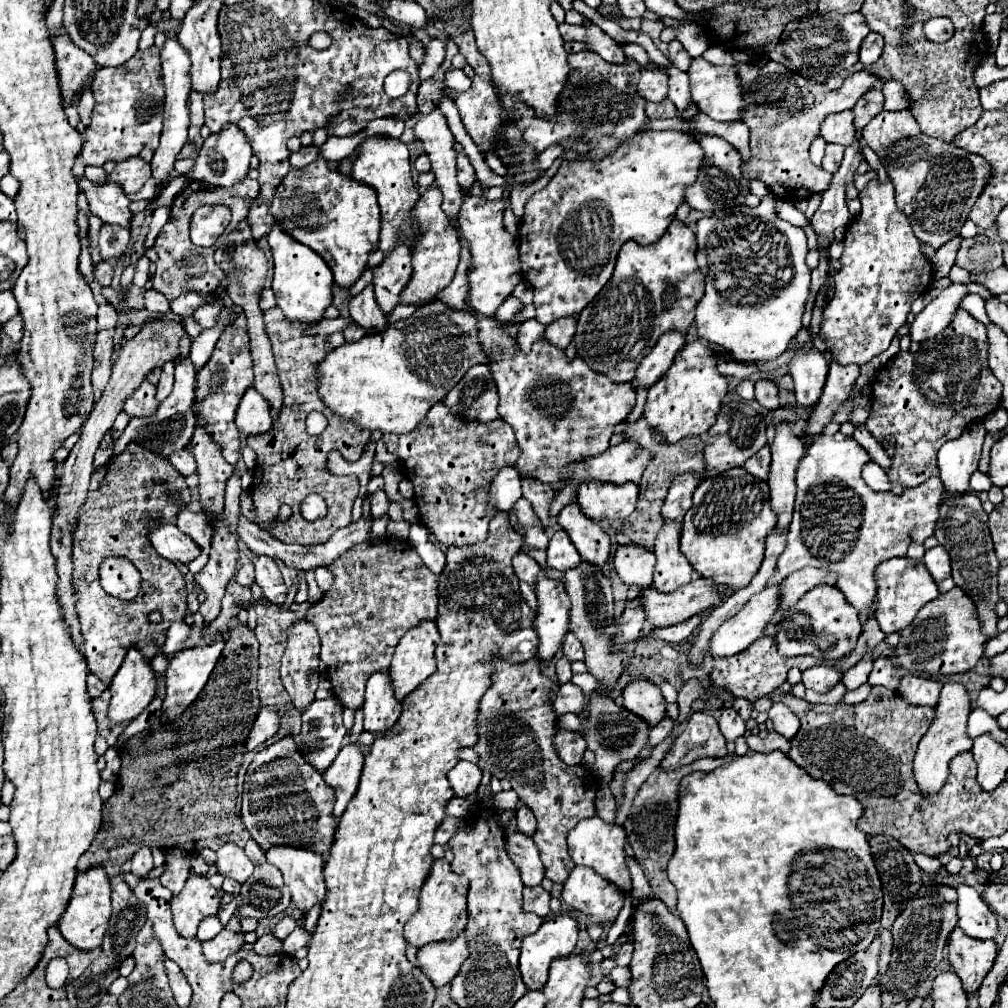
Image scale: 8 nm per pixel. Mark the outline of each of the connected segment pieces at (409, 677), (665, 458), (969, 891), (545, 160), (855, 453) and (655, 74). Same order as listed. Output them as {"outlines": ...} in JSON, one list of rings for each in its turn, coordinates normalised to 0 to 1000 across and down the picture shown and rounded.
{"outlines":[[[[423,616],[413,624],[407,624],[393,642],[393,652],[389,654],[389,662],[385,666],[389,684],[397,695],[413,684],[425,670],[433,664],[431,644],[437,638],[437,628],[431,616]]],[[[641,416],[623,420],[621,432],[623,432],[623,436],[639,441],[639,445],[643,445],[649,451],[649,455],[645,457],[643,465],[639,467],[639,473],[635,479],[635,487],[637,487],[639,495],[659,495],[669,473],[673,473],[677,469],[698,469],[698,441],[700,441],[700,438],[696,434],[679,434],[673,439],[661,439],[661,436],[651,426],[647,426],[647,422]]],[[[950,878],[950,910],[950,920],[966,932],[978,934],[990,928],[988,908],[962,878]]],[[[548,144],[548,146],[544,146],[542,150],[538,150],[536,152],[536,158],[534,158],[534,166],[536,168],[544,168],[558,152],[560,152],[562,148],[558,146],[558,144]]],[[[835,430],[815,432],[794,455],[790,467],[790,497],[788,513],[784,519],[782,541],[772,553],[774,572],[796,563],[821,564],[831,570],[831,584],[839,594],[857,606],[869,592],[869,563],[885,553],[897,553],[901,541],[917,539],[927,531],[933,515],[931,503],[935,495],[933,473],[925,473],[921,479],[907,485],[899,485],[895,491],[873,489],[859,481],[855,475],[855,463],[865,457],[855,441],[847,434]]],[[[639,68],[633,80],[633,92],[647,102],[659,100],[663,96],[663,76],[657,70]]]]}

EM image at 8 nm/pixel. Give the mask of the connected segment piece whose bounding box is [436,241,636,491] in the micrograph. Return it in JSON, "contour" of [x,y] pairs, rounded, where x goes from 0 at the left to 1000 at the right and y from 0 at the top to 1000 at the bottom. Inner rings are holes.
{"contour":[[[458,239],[458,257],[452,275],[440,289],[437,289],[437,293],[433,293],[433,297],[446,307],[464,309],[474,316],[476,342],[486,356],[484,364],[496,390],[494,410],[510,426],[518,445],[512,465],[548,481],[550,487],[556,487],[556,477],[563,475],[563,471],[558,469],[562,461],[599,449],[605,443],[609,424],[621,418],[631,402],[631,390],[625,380],[611,382],[603,378],[603,374],[593,372],[577,354],[563,358],[562,348],[546,342],[540,334],[534,334],[526,352],[520,352],[512,344],[512,338],[500,328],[502,322],[496,322],[488,314],[476,313],[464,305],[466,267],[466,245]]]}

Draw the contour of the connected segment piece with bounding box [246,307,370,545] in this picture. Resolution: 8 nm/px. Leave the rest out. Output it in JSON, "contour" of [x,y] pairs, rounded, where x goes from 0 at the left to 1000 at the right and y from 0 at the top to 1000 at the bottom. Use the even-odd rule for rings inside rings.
{"contour":[[[272,305],[268,309],[262,309],[262,320],[266,334],[270,338],[270,348],[274,354],[274,364],[276,364],[276,374],[280,382],[280,408],[274,414],[272,422],[268,428],[258,430],[258,432],[248,432],[244,439],[254,447],[256,457],[252,465],[252,475],[248,481],[248,493],[252,499],[252,519],[266,527],[272,535],[282,537],[282,539],[300,539],[300,541],[310,541],[310,537],[325,537],[333,525],[339,525],[349,519],[349,501],[355,493],[355,473],[345,471],[345,473],[335,473],[325,469],[323,465],[323,453],[329,445],[335,445],[341,455],[345,457],[355,457],[363,439],[367,438],[365,426],[359,426],[351,422],[349,418],[341,418],[339,414],[333,414],[329,410],[317,390],[315,390],[315,362],[321,358],[325,348],[329,344],[325,342],[325,334],[312,334],[306,332],[304,328],[312,320],[296,320],[296,318],[286,318],[280,311],[278,305]],[[310,408],[317,408],[323,412],[327,418],[325,424],[317,432],[306,432],[304,430],[304,412]],[[306,489],[317,489],[323,499],[325,499],[325,513],[317,517],[302,517],[298,513],[298,497]],[[278,501],[288,501],[290,503],[290,513],[288,517],[280,519],[274,517]]]}

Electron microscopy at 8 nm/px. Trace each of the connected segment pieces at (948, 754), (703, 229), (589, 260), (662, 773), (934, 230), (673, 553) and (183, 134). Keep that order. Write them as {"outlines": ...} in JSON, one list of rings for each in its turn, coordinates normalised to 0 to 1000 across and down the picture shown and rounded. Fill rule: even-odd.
{"outlines":[[[[946,676],[938,678],[933,686],[933,695],[929,699],[929,711],[927,711],[921,727],[915,731],[911,745],[909,745],[909,753],[907,753],[907,771],[917,789],[921,789],[921,791],[929,789],[940,771],[940,757],[944,755],[944,751],[958,743],[964,743],[964,733],[958,727],[958,717],[960,717],[962,705],[964,705],[964,701],[962,701],[962,689],[960,689],[958,682],[952,678],[946,678]]],[[[762,193],[750,207],[734,203],[716,213],[696,215],[690,223],[690,257],[700,273],[700,291],[690,303],[690,326],[694,334],[718,344],[732,360],[772,356],[796,324],[796,311],[804,285],[804,267],[798,261],[802,251],[800,233],[794,225],[776,219],[768,211],[768,201],[768,195]],[[768,233],[782,235],[782,253],[776,251],[776,245],[772,247],[774,257],[786,257],[788,273],[780,285],[774,285],[774,277],[760,267],[764,253],[752,255],[756,241],[760,241],[758,245],[764,249],[762,235],[766,237]],[[760,271],[766,275],[760,275]]],[[[635,130],[631,132],[629,136],[617,140],[617,144],[593,158],[593,160],[560,160],[558,166],[554,168],[554,172],[546,178],[546,182],[530,191],[524,201],[522,201],[522,209],[520,209],[520,215],[518,215],[518,221],[516,221],[516,233],[514,233],[514,239],[516,239],[516,261],[518,261],[518,275],[522,277],[522,281],[528,285],[530,289],[530,305],[532,305],[532,318],[540,320],[540,322],[546,322],[550,320],[552,316],[558,316],[558,314],[567,314],[567,313],[573,313],[593,291],[595,287],[605,279],[607,275],[607,269],[609,269],[609,263],[611,263],[611,257],[613,257],[613,249],[615,245],[621,241],[621,239],[631,239],[635,243],[645,243],[645,241],[651,241],[663,227],[663,223],[669,219],[671,215],[671,207],[679,201],[679,189],[681,186],[688,184],[690,176],[692,176],[692,168],[696,166],[696,158],[698,158],[698,150],[694,146],[694,142],[683,134],[681,130]]],[[[698,751],[692,753],[685,759],[673,761],[673,763],[651,763],[633,783],[629,795],[627,795],[627,803],[625,809],[619,816],[619,822],[623,826],[623,836],[629,842],[629,850],[635,856],[645,880],[649,882],[649,888],[663,900],[663,902],[671,902],[671,880],[665,876],[663,866],[661,866],[661,858],[665,854],[665,850],[669,848],[671,842],[671,834],[669,834],[669,818],[671,818],[671,811],[673,811],[673,783],[675,783],[675,775],[679,769],[688,767],[688,765],[708,765],[710,761],[722,757],[724,751],[712,753],[712,751]]],[[[903,108],[875,110],[855,128],[855,136],[873,154],[889,186],[891,207],[903,217],[913,241],[933,247],[942,237],[950,235],[964,203],[980,180],[980,162],[972,154],[962,154],[944,142],[917,134]]],[[[661,517],[653,527],[649,551],[653,555],[649,564],[649,582],[655,588],[667,588],[673,582],[685,578],[687,561],[675,549],[675,517]]],[[[165,35],[165,43],[163,43],[163,49],[159,51],[159,59],[161,59],[161,78],[163,78],[163,84],[165,84],[165,98],[163,98],[163,128],[161,128],[159,144],[157,144],[153,158],[151,158],[151,176],[155,178],[155,191],[167,182],[167,174],[173,168],[175,154],[185,144],[187,126],[188,126],[188,114],[187,114],[187,94],[188,94],[187,53],[183,53],[181,45],[177,45],[175,35]]]]}

